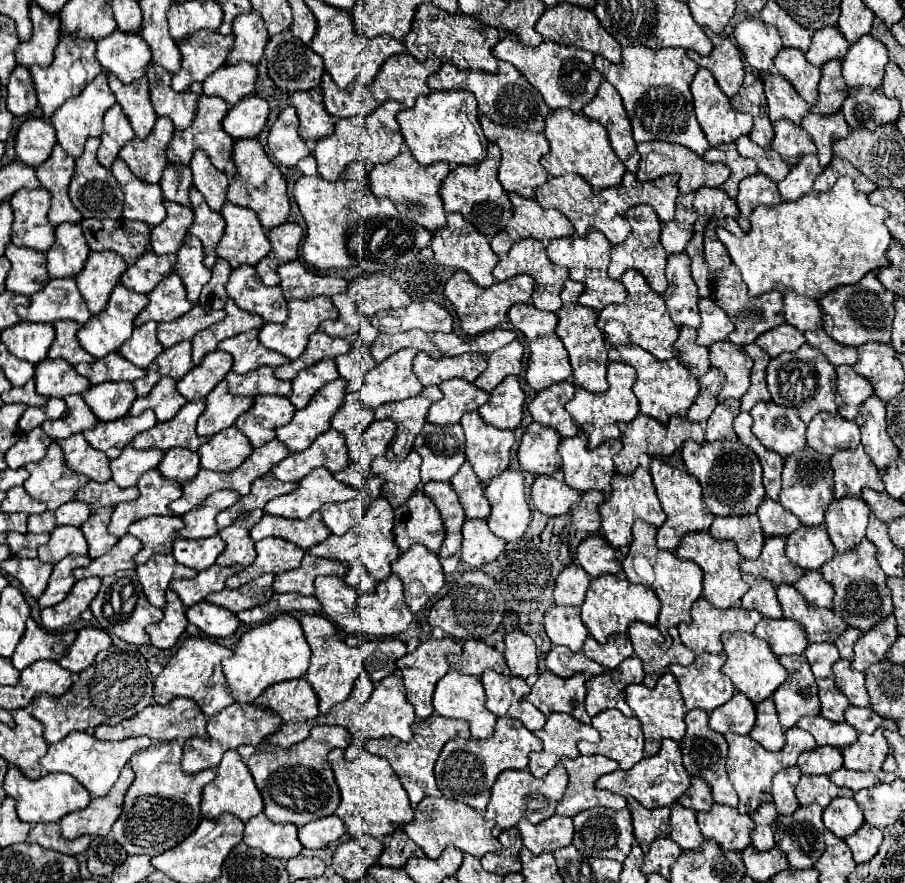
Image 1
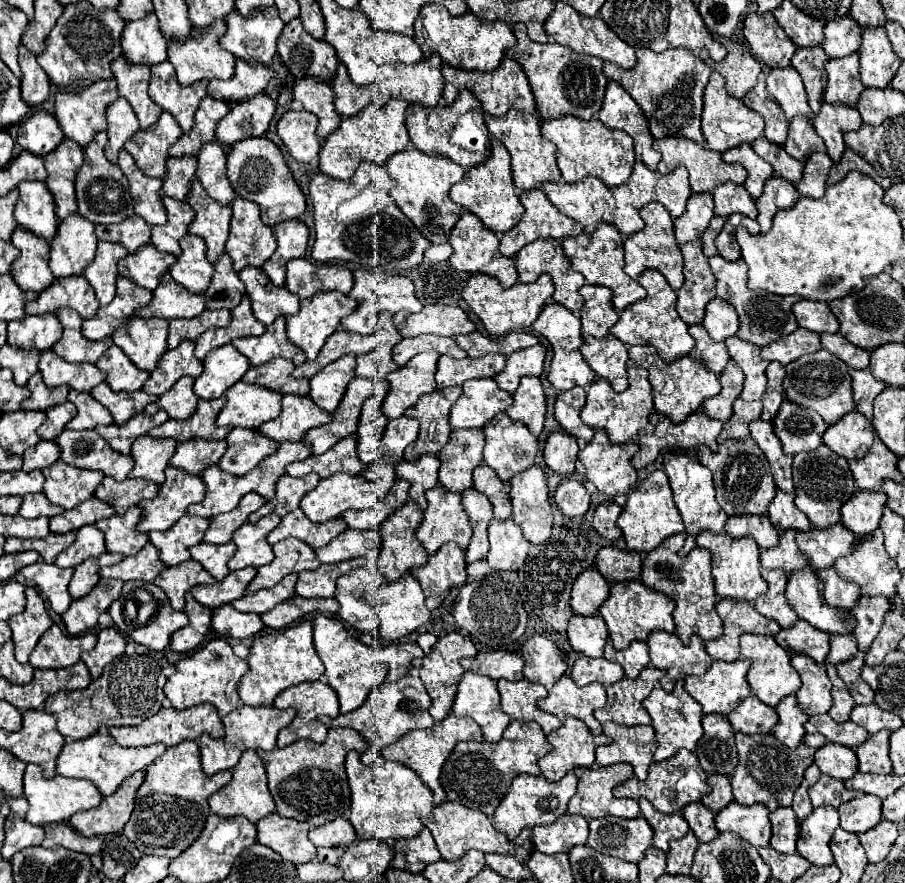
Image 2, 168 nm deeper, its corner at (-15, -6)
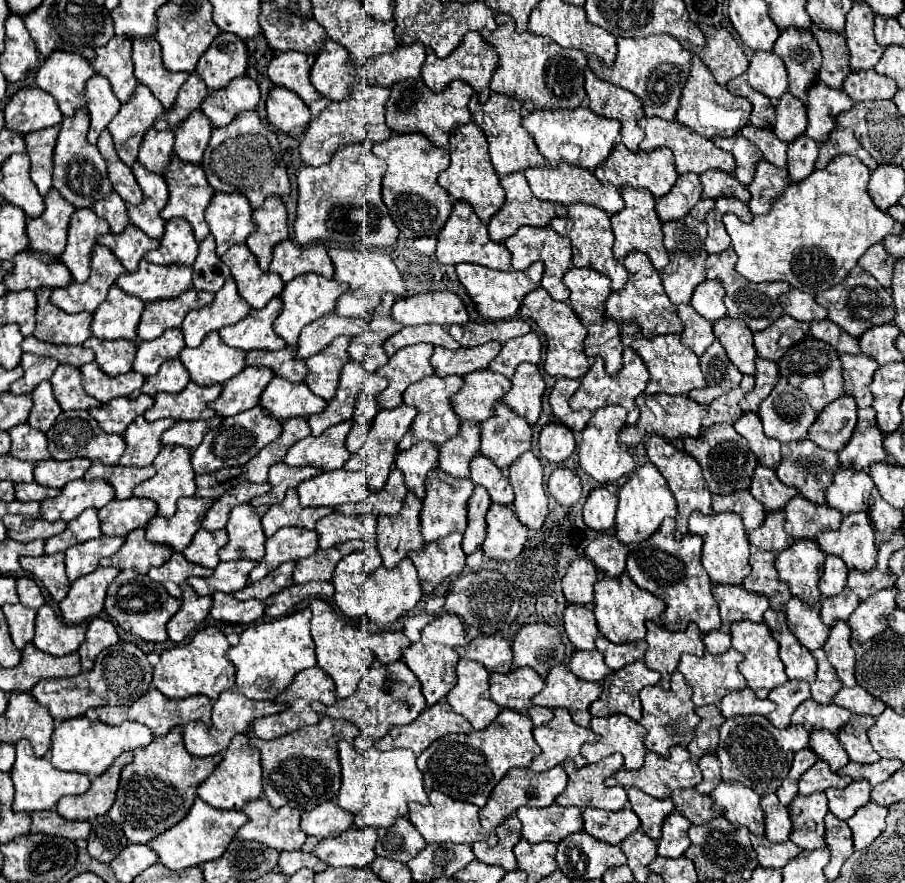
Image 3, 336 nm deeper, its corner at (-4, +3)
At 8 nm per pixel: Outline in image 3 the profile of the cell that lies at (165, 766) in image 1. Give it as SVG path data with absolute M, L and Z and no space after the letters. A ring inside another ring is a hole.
M174 727L168 735L156 737L148 747L134 751L134 761L122 771L118 795L108 811L108 817L122 827L130 843L148 845L188 815L196 799L198 785L214 773L220 761L222 755L204 759L192 757L184 747L180 727Z

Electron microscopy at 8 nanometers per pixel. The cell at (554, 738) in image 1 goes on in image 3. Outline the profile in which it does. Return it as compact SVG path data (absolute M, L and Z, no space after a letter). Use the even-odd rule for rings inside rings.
M554 709L554 717L550 723L542 727L534 727L534 739L540 745L542 753L532 761L530 769L536 773L548 771L560 765L566 759L576 761L580 767L586 765L586 759L580 753L580 747L586 741L596 741L598 735L592 729L578 727L572 723L572 717L564 709Z

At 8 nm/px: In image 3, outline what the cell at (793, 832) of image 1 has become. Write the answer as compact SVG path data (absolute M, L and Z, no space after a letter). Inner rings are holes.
M814 793L808 797L798 795L790 805L792 833L790 841L798 847L814 851L822 849L824 843L824 815L828 813L828 799L824 793Z

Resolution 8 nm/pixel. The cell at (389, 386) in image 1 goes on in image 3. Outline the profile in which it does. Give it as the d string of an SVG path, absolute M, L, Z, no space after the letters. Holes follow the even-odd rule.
M418 343L408 345L400 351L396 351L390 361L376 371L380 377L388 379L388 387L376 395L380 409L394 409L402 403L402 393L408 385L422 381L424 377L432 375L432 345L430 343Z

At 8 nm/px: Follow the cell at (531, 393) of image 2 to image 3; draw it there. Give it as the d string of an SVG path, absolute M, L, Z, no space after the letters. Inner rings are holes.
M520 363L512 377L512 387L502 397L502 403L506 403L512 411L522 415L530 425L534 425L540 415L540 405L542 405L540 399L544 387L546 385L538 367L530 363Z

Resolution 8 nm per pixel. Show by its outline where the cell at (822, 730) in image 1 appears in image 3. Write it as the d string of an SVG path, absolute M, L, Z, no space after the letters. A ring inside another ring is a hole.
M808 699L796 707L796 711L792 713L792 723L804 725L808 731L826 729L826 731L836 733L840 727L844 727L848 723L850 717L852 717L852 713L844 707L836 707L834 703L820 705L820 703Z

